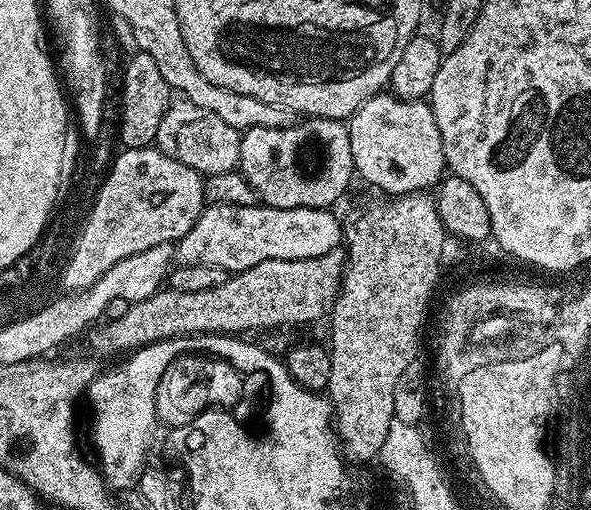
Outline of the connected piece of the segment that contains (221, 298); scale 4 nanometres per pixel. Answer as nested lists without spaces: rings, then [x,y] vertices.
[[[339,248],[304,260],[264,260],[247,270],[229,275],[224,284],[208,291],[186,292],[159,288],[155,294],[132,302],[124,316],[103,321],[89,331],[90,346],[98,354],[125,355],[166,338],[196,334],[242,336],[245,330],[272,326],[302,326],[329,315],[342,284],[346,251]]]

